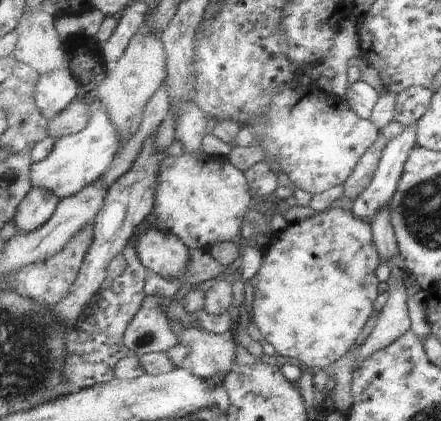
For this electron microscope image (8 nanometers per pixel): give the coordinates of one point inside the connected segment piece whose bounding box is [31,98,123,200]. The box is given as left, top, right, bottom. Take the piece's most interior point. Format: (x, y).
(77, 161)

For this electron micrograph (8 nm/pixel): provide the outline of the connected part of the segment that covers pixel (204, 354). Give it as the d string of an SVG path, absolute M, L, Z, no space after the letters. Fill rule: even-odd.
M184 326L180 343L191 350L186 368L203 380L209 381L237 366L237 341L233 334L215 334L199 326Z

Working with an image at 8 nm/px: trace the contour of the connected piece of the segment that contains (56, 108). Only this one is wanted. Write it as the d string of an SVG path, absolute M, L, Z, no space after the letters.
M63 66L39 77L35 98L43 116L51 120L59 116L64 108L70 107L77 98L77 92L79 81L67 66Z

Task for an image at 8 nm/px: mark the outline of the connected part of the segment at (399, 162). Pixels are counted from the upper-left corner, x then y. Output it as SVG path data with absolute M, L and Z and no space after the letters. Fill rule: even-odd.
M417 124L406 126L397 138L389 141L371 186L352 201L351 209L355 216L372 224L375 214L390 205L397 192L399 179L405 172L409 154L417 145Z

